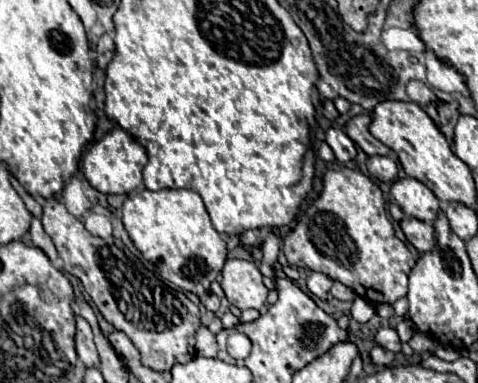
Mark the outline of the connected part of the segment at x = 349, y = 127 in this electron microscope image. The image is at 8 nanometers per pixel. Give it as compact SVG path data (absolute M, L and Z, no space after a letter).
M367 113L359 115L359 117L353 117L347 121L345 125L345 133L371 157L371 155L391 155L393 151L379 143L379 139L375 139L369 131L369 125L371 125L371 117Z

